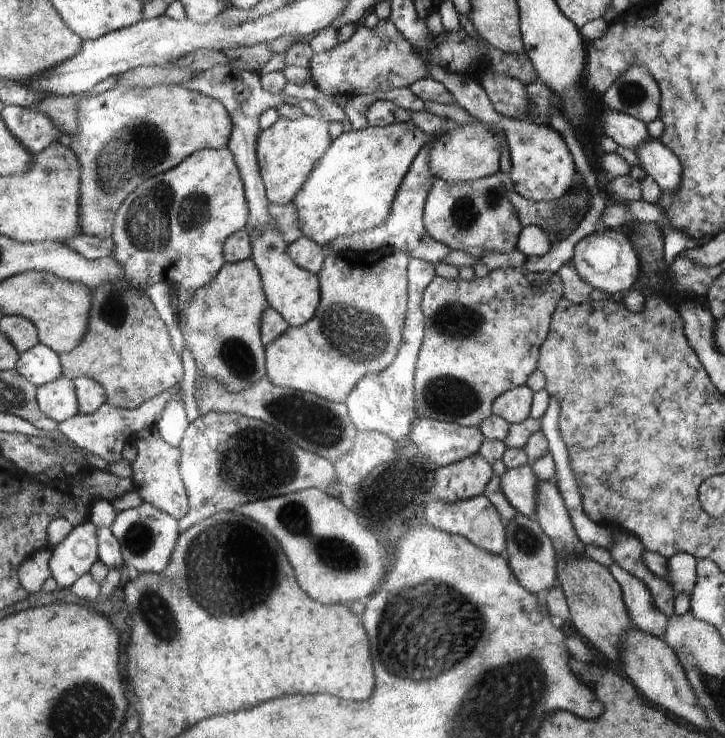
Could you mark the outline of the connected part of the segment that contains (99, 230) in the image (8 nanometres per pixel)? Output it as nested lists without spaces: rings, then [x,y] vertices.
[[[118,84],[112,90],[96,94],[88,98],[81,109],[81,132],[74,136],[72,147],[80,156],[83,163],[83,201],[82,201],[82,219],[83,232],[88,235],[96,236],[98,239],[106,239],[114,236],[115,218],[118,216],[120,206],[137,189],[140,184],[151,177],[156,177],[161,173],[166,173],[168,170],[175,169],[181,165],[193,153],[197,153],[203,149],[224,149],[230,145],[231,134],[234,132],[234,120],[231,118],[230,112],[224,107],[224,104],[219,99],[211,98],[210,96],[201,94],[200,92],[189,90],[184,85],[161,85],[152,86],[151,88],[132,87],[128,88],[126,84]]]

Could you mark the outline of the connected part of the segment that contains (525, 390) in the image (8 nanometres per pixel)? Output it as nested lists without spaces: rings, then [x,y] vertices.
[[[527,385],[508,390],[494,402],[495,418],[503,419],[509,425],[527,421],[531,417],[535,392]]]

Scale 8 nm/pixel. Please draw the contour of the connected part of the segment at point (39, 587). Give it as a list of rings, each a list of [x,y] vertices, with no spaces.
[[[54,548],[41,550],[20,567],[22,584],[31,595],[44,590],[44,584],[53,577],[50,566],[53,554]]]

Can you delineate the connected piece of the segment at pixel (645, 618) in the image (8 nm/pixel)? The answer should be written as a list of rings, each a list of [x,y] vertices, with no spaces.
[[[613,563],[608,570],[622,588],[623,600],[635,628],[656,637],[663,634],[668,618],[657,608],[645,584],[620,568],[619,564]]]

